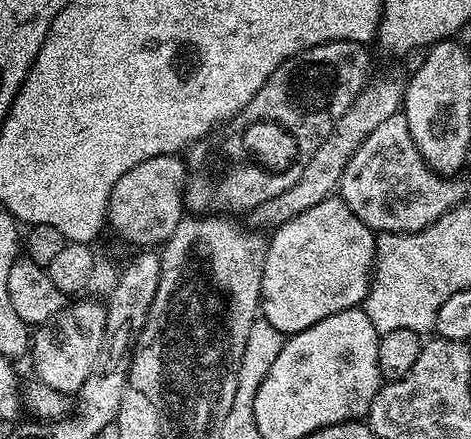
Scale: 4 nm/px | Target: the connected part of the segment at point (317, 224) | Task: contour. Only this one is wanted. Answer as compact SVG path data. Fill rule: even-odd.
M340 196L328 197L320 204L308 208L308 212L300 212L300 216L292 216L292 220L288 220L288 224L278 227L277 230L269 235L266 243L264 272L262 273L261 317L268 324L272 324L272 328L279 330L283 336L289 336L298 334L304 328L312 328L312 324L316 324L320 320L324 320L336 312L344 312L345 310L353 310L361 307L363 303L365 303L367 292L370 291L370 276L374 272L375 241L375 231L370 230L368 224L364 224L364 220L360 220L360 216L356 216L356 212L352 212L352 208L348 208L348 204L344 204L344 200Z

